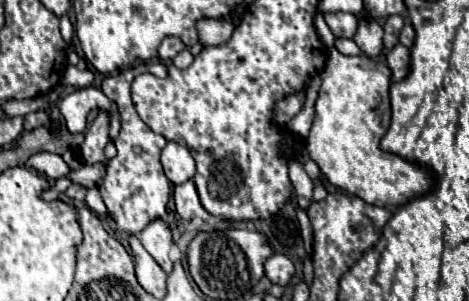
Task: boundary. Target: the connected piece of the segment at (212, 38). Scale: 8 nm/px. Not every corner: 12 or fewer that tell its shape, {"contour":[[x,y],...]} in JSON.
{"contour":[[198,19],[198,39],[204,47],[230,39],[234,23]]}

